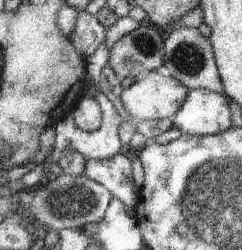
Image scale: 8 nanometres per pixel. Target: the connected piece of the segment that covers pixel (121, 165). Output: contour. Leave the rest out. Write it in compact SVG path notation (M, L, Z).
M118 153L112 159L86 159L84 175L92 181L106 185L112 191L112 197L124 203L124 209L135 208L138 199L138 190L133 188L134 179L131 176L130 165L132 159Z

